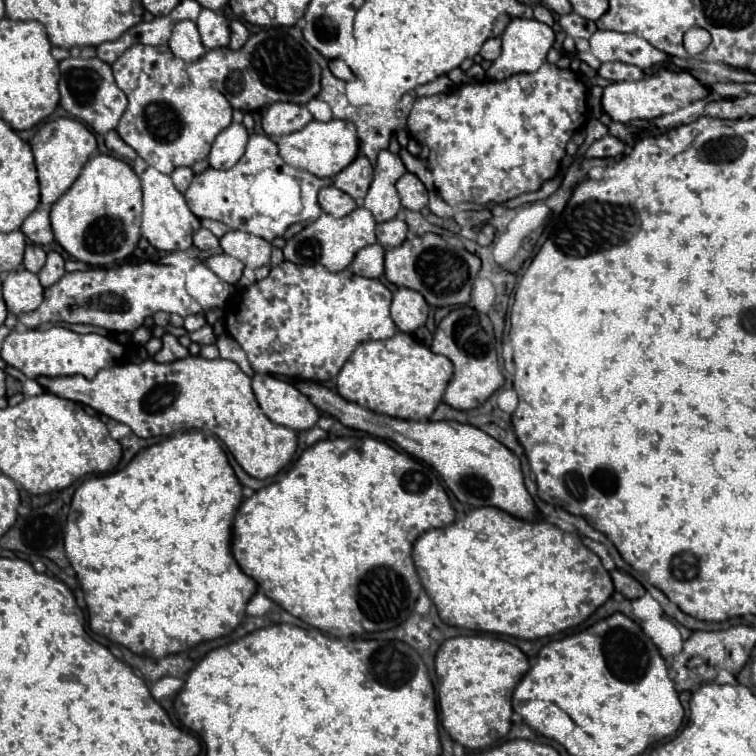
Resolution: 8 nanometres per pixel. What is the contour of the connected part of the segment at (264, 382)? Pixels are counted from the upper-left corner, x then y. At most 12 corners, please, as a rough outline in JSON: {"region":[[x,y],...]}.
{"region":[[256,374],[262,412],[292,430],[308,430],[320,410],[290,382]]}

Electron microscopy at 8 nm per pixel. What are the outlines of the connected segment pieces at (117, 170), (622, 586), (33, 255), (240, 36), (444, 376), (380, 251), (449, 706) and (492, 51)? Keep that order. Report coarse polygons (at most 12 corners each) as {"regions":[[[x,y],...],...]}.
{"regions":[[[92,156],[50,208],[56,242],[90,266],[140,240],[140,178]],[[612,570],[614,588],[628,600],[646,594],[644,586],[626,572]],[[28,244],[22,266],[38,272],[46,262],[44,248]],[[230,22],[230,48],[238,50],[248,40],[248,28]],[[412,334],[362,342],[338,372],[342,398],[430,418],[452,362]],[[362,248],[350,270],[358,276],[380,278],[384,248]],[[491,634],[436,652],[440,722],[482,750],[507,736],[530,664]],[[500,38],[486,40],[480,56],[494,62],[500,56]]]}

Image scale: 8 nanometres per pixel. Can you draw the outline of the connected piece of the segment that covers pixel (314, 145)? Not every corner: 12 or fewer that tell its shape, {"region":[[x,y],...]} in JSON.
{"region":[[348,120],[280,136],[280,156],[314,176],[336,176],[358,156]]}

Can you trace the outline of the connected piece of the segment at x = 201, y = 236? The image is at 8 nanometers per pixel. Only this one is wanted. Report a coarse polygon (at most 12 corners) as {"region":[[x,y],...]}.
{"region":[[200,228],[194,234],[194,246],[202,252],[218,248],[218,238]]}

